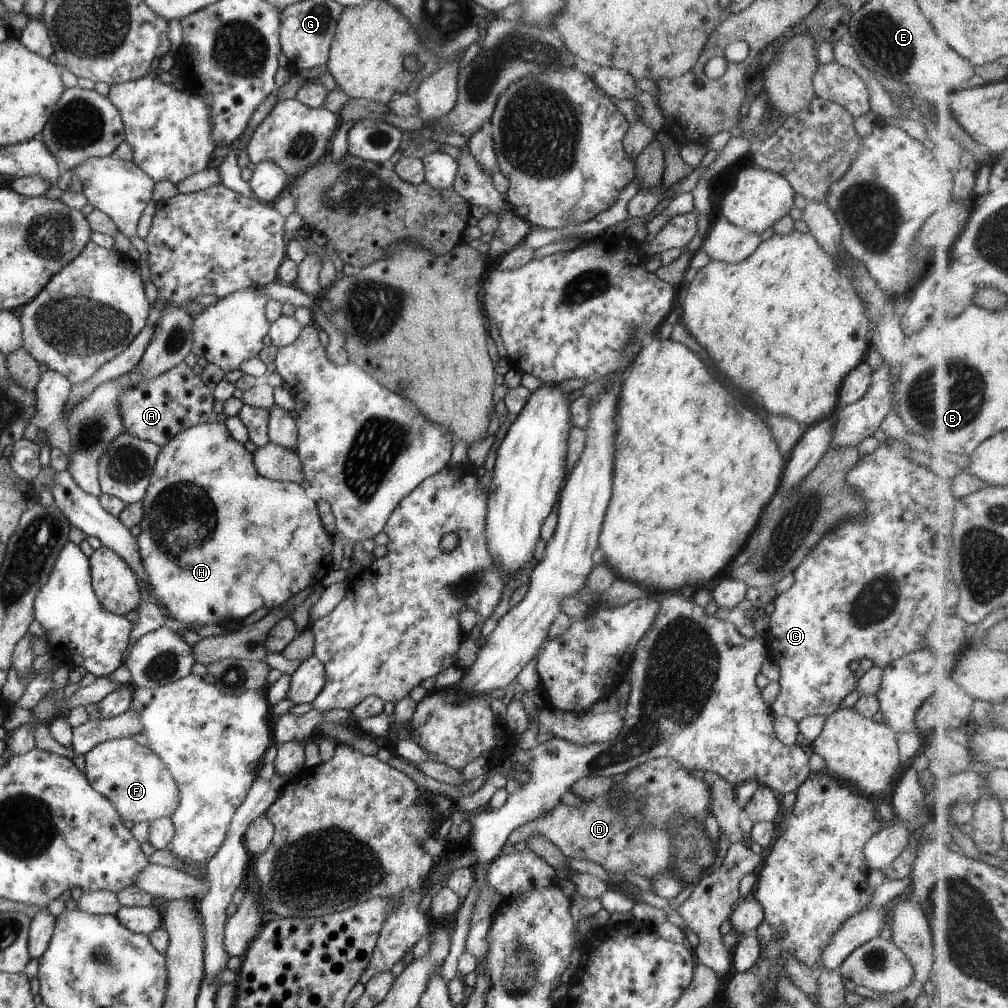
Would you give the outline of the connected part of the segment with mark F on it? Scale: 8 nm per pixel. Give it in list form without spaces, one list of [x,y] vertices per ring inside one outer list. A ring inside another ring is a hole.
[[[131,737],[106,740],[92,746],[84,754],[83,776],[97,794],[111,802],[121,820],[139,823],[159,817],[170,818],[181,802],[181,789],[159,756]]]

